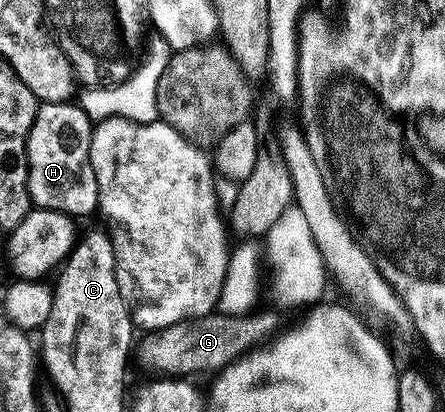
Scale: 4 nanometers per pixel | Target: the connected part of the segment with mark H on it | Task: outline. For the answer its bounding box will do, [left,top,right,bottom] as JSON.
[28,101,100,219]

